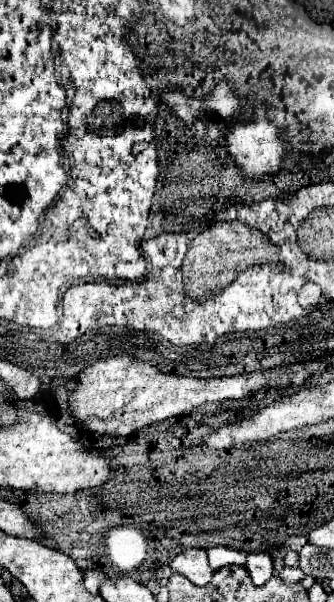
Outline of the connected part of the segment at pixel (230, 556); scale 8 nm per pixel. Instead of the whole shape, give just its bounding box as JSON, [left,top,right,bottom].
[208,548,246,572]

